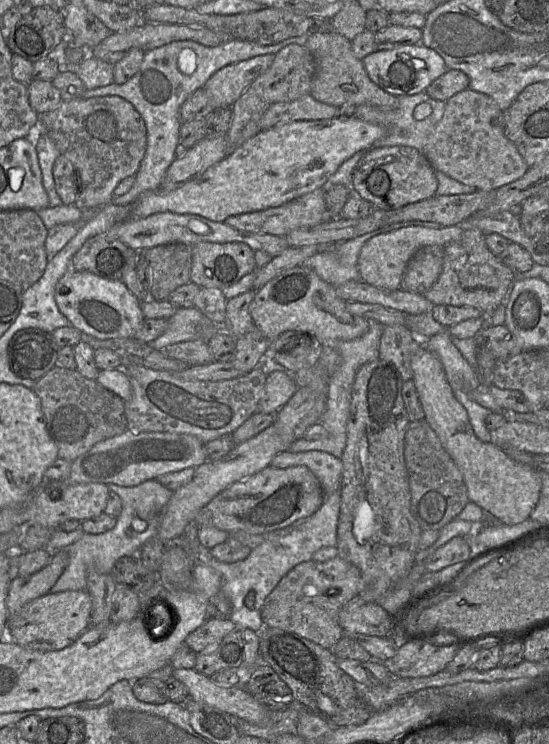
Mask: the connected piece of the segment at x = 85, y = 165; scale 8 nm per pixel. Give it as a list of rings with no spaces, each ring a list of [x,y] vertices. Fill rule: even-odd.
[[[103,96],[62,101],[53,111],[40,115],[39,128],[54,142],[59,153],[73,165],[79,177],[79,188],[74,206],[84,212],[98,211],[112,203],[113,192],[125,178],[135,175],[144,158],[147,144],[146,125],[134,106],[118,96]]]

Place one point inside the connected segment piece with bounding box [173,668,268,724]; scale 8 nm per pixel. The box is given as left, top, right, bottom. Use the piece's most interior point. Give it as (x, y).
(235, 700)

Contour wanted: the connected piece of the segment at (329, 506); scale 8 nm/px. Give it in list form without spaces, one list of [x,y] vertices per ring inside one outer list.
[[[340,491],[324,496],[321,507],[315,513],[289,527],[267,533],[267,538],[260,545],[251,549],[244,560],[237,562],[225,563],[214,558],[210,549],[198,541],[198,528],[194,521],[188,524],[178,541],[182,537],[189,540],[190,553],[188,554],[196,563],[210,566],[220,574],[221,591],[232,605],[229,619],[239,628],[259,631],[262,627],[261,608],[266,597],[281,578],[296,565],[312,560],[314,553],[319,549],[336,547],[340,500]]]

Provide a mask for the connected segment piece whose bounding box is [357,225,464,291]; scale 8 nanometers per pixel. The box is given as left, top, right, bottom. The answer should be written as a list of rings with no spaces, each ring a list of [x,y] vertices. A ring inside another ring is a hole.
[[[456,225],[440,229],[409,226],[379,234],[369,239],[360,250],[357,266],[361,280],[379,289],[398,290],[408,262],[419,249],[431,245],[445,246],[460,239],[463,232],[464,229]]]

